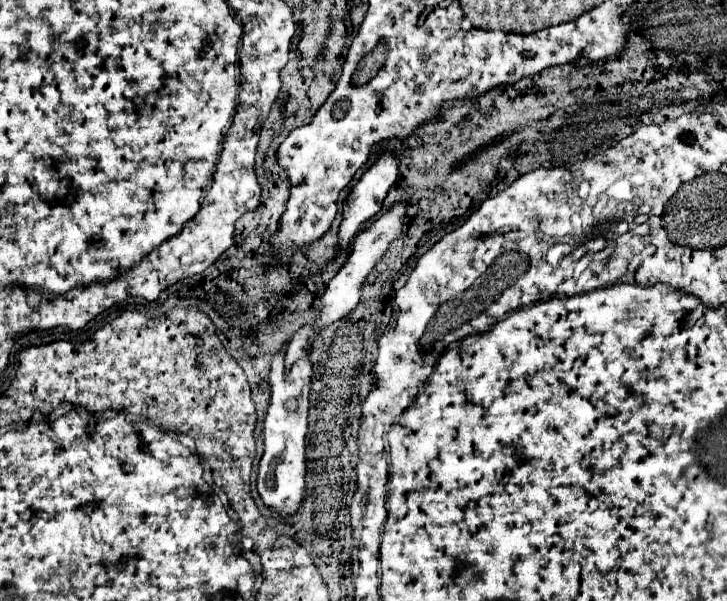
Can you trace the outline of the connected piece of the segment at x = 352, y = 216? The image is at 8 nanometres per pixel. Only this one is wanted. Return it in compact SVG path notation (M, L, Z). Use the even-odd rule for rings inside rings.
M380 152L378 160L364 172L344 202L344 220L340 224L340 246L348 246L362 222L368 222L382 208L390 186L398 178L398 158Z

